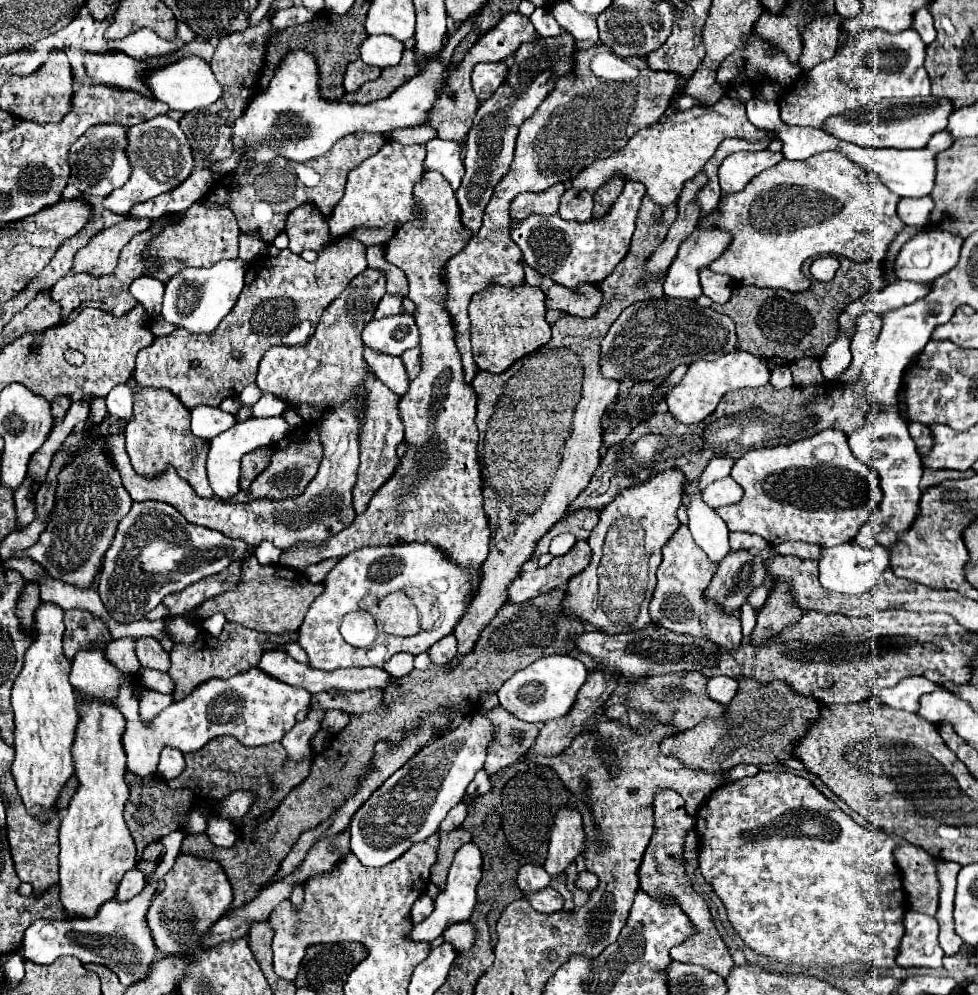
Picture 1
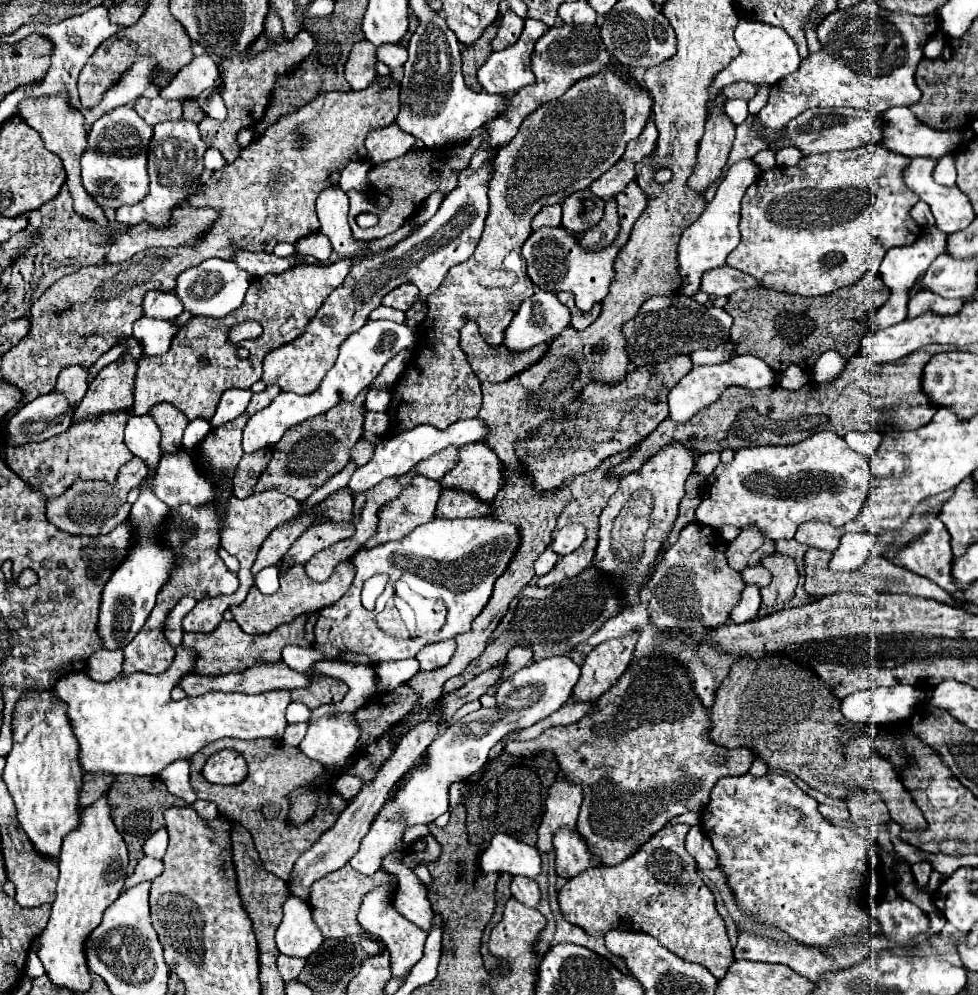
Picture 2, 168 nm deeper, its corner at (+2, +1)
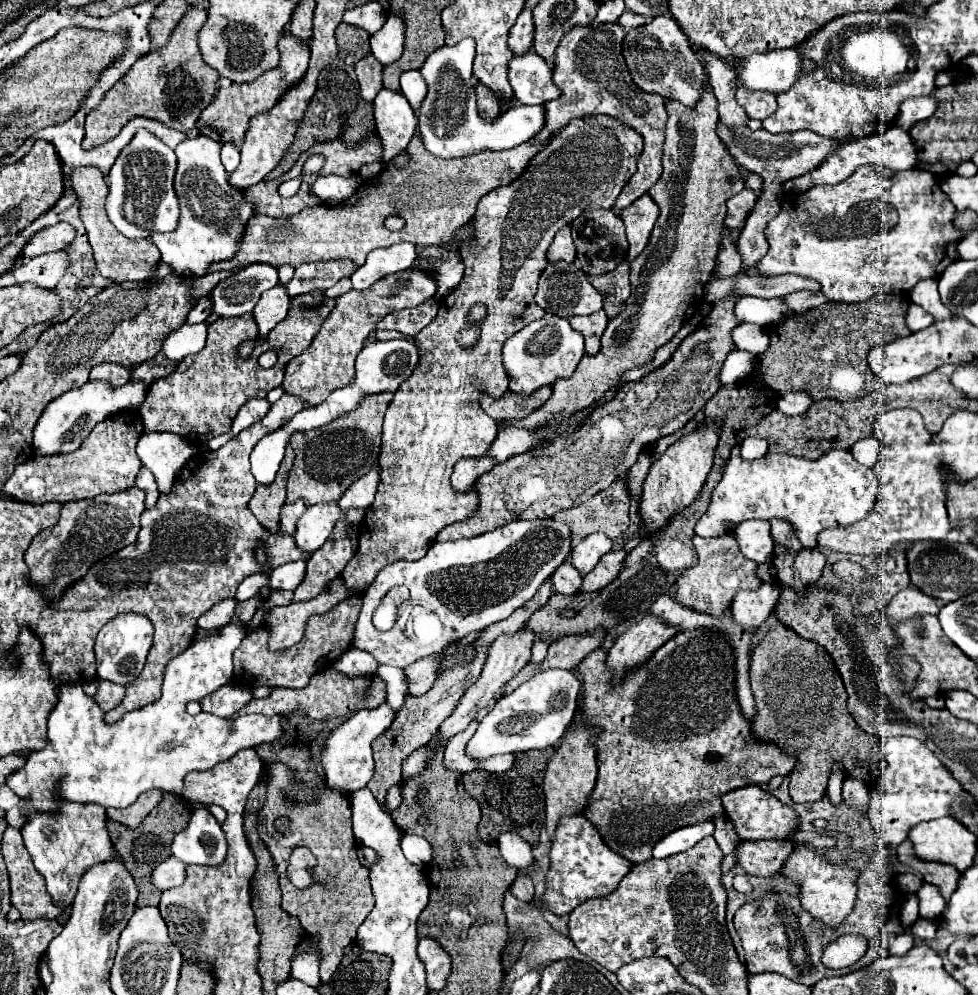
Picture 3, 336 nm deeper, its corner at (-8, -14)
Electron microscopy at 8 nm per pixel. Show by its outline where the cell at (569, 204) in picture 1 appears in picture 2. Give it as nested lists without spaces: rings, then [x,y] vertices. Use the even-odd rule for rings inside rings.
[[[588,189],[576,191],[562,203],[562,225],[576,235],[582,235],[586,229],[594,227],[604,211],[604,201],[600,197],[594,197]]]

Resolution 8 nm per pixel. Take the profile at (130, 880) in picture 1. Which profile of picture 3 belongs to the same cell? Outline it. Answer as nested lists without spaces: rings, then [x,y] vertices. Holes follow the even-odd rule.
[[[168,858],[162,864],[158,864],[152,872],[152,884],[158,890],[170,890],[180,886],[186,880],[186,864],[182,860]]]

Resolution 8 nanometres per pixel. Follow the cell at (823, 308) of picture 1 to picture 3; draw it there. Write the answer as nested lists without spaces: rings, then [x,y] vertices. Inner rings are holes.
[[[878,294],[858,304],[834,304],[834,302],[822,304],[808,314],[808,316],[814,316],[814,326],[808,326],[804,318],[798,318],[798,320],[788,320],[776,328],[770,328],[770,340],[772,340],[770,348],[760,356],[762,376],[766,384],[770,384],[770,388],[776,390],[778,394],[798,392],[798,390],[808,392],[814,402],[824,398],[846,402],[846,400],[866,396],[870,392],[870,384],[874,382],[874,374],[870,372],[866,356],[874,344],[882,344],[884,340],[894,340],[910,334],[910,330],[906,328],[908,306],[910,306],[908,296]]]

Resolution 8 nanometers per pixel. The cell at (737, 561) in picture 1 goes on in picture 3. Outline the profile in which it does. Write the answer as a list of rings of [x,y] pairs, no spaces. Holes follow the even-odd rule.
[[[770,520],[772,524],[772,540],[778,544],[784,544],[786,548],[798,552],[802,548],[802,542],[798,540],[798,536],[794,536],[794,528],[790,528],[790,524],[786,524],[786,520]]]

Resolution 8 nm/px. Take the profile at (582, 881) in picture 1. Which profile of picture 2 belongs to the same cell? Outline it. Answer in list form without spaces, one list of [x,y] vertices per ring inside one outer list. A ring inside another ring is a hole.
[[[668,825],[660,829],[648,843],[644,843],[632,857],[614,867],[590,867],[576,877],[568,879],[560,889],[558,901],[566,921],[584,927],[588,933],[608,933],[610,929],[638,931],[648,933],[658,939],[668,951],[676,953],[684,961],[704,965],[716,979],[722,979],[734,961],[728,933],[720,913],[714,907],[714,895],[698,877],[696,861],[684,847],[684,837],[690,831],[690,825]]]

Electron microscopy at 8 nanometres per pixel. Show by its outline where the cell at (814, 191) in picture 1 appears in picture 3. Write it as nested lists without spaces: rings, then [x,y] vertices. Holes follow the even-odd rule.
[[[862,166],[856,168],[854,174],[836,184],[836,186],[814,186],[804,194],[794,194],[794,196],[786,196],[782,202],[782,210],[780,214],[768,222],[766,226],[766,240],[770,244],[768,254],[756,264],[758,272],[762,276],[780,276],[780,274],[798,274],[798,276],[806,276],[812,278],[816,282],[822,284],[822,292],[830,302],[864,302],[870,296],[878,294],[878,292],[892,292],[892,294],[900,294],[900,292],[908,292],[914,284],[918,284],[920,280],[926,278],[938,278],[942,276],[942,272],[956,260],[960,260],[958,256],[958,242],[962,240],[962,232],[954,226],[954,218],[956,218],[956,208],[954,204],[950,204],[950,198],[946,196],[946,192],[942,192],[940,188],[940,180],[926,172],[926,170],[902,170],[902,172],[894,172],[890,176],[880,178],[874,170],[874,166]]]

